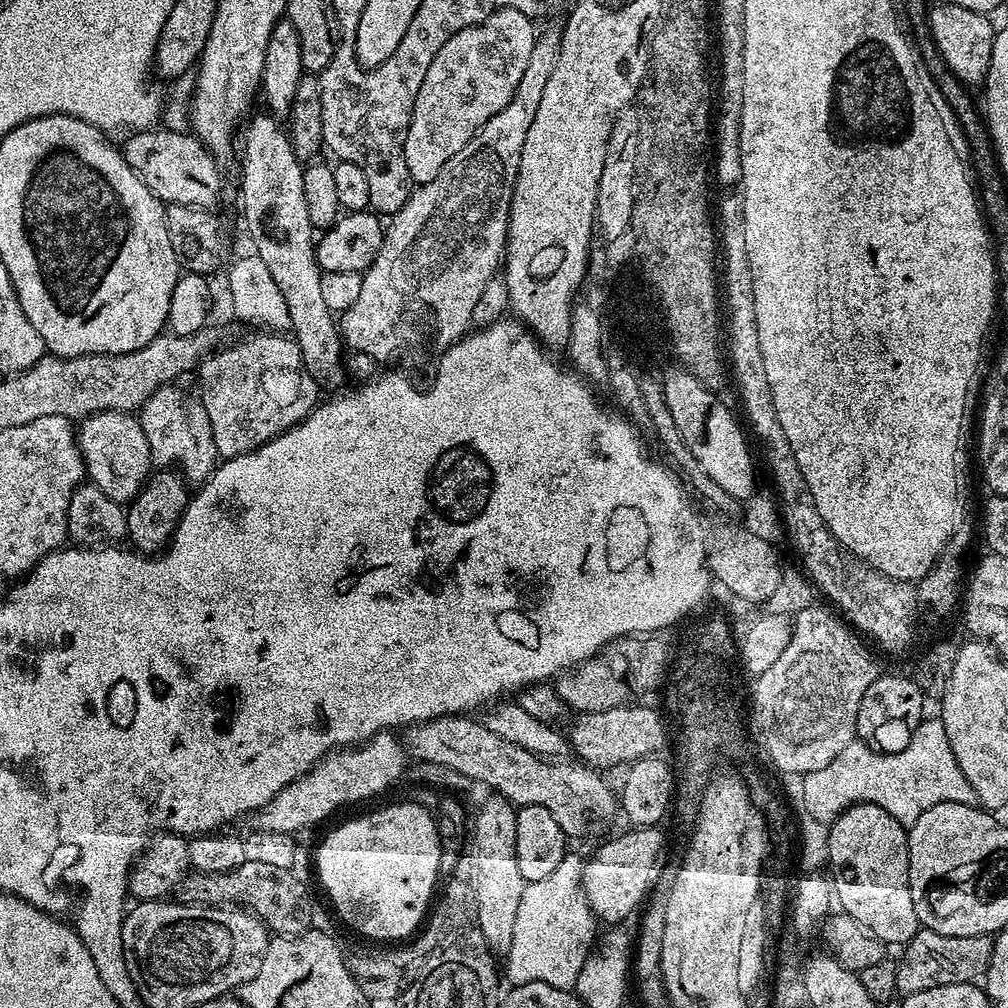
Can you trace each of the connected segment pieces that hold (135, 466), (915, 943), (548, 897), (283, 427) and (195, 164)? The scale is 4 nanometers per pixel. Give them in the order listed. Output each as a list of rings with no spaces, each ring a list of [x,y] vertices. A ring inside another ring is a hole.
[[[94,412],[79,421],[78,443],[80,453],[84,456],[86,476],[91,483],[106,494],[106,498],[114,498],[114,502],[127,505],[144,488],[150,473],[153,471],[152,451],[146,443],[146,434],[142,430],[139,419],[131,412]]]
[[[921,927],[920,931],[914,934],[914,938],[910,938],[908,944],[903,945],[902,951],[904,952],[900,956],[900,960],[895,961],[896,966],[896,991],[901,997],[909,996],[910,994],[918,994],[922,990],[934,990],[934,986],[950,986],[951,984],[971,984],[979,981],[987,972],[990,966],[990,958],[992,957],[992,936],[947,936],[946,934],[938,934],[934,930],[930,930],[926,927]]]
[[[565,862],[558,866],[558,870],[554,870],[554,874],[550,874],[550,878],[527,881],[518,902],[518,915],[514,917],[514,936],[510,938],[510,950],[506,954],[511,983],[546,982],[546,986],[575,989],[578,974],[597,939],[596,927],[598,921],[580,887],[580,868],[577,865]]]
[[[284,334],[264,335],[268,336],[248,336],[245,340],[230,345],[229,348],[221,347],[198,365],[198,373],[200,372],[198,395],[202,406],[206,406],[210,430],[214,430],[217,457],[224,460],[232,460],[235,456],[258,450],[275,436],[280,436],[295,424],[300,424],[318,403],[316,379],[306,370],[295,339],[287,335],[284,337]]]
[[[136,130],[122,144],[124,161],[146,182],[161,204],[189,204],[195,208],[215,209],[220,196],[220,168],[217,157],[196,136],[184,132]]]

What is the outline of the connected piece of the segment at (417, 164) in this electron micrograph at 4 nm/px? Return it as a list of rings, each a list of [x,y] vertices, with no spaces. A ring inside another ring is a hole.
[[[497,7],[481,24],[458,30],[438,50],[434,62],[430,62],[430,70],[426,70],[426,78],[422,78],[410,126],[404,133],[406,170],[410,170],[413,185],[437,177],[438,170],[470,142],[473,134],[514,98],[538,35],[538,28],[532,24],[535,24],[533,17]]]

